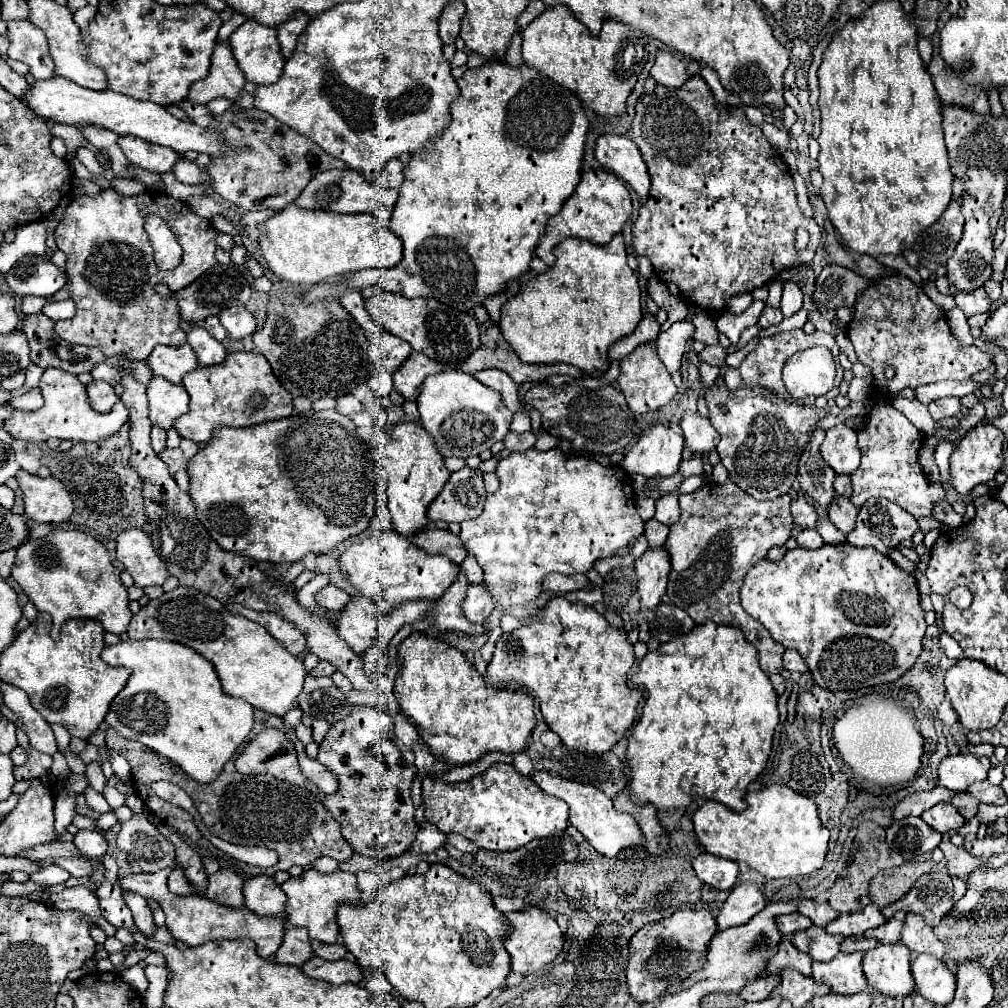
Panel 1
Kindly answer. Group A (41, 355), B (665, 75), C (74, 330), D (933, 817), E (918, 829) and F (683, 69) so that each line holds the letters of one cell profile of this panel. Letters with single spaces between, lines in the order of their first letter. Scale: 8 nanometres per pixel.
A
B F
C
D
E

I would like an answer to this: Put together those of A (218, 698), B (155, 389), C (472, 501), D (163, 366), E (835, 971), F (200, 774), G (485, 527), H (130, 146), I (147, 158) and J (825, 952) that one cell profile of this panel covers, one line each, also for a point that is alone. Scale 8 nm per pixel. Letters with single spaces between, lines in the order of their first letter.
A F
B
C
D
E
G
H I
J

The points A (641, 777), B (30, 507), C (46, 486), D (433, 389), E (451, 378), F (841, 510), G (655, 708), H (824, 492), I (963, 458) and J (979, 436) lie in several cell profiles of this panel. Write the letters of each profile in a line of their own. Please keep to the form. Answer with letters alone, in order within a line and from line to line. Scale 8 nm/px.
A G
B C
D E
F
H
I J

